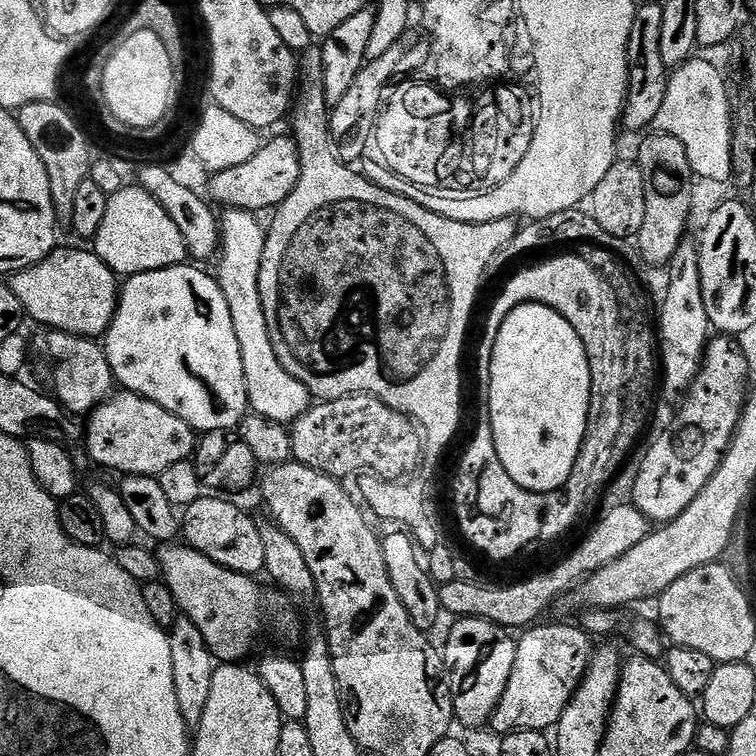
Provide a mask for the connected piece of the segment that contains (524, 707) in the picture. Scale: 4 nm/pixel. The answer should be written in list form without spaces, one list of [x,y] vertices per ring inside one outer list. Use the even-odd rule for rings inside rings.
[[[544,623],[529,627],[517,639],[514,670],[490,721],[490,728],[499,734],[555,729],[592,660],[594,640],[583,628],[575,623]]]

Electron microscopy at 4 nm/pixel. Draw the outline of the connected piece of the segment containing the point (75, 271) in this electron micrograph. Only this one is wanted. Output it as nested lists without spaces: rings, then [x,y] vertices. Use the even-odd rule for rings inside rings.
[[[84,248],[52,249],[45,260],[15,273],[10,280],[18,302],[22,302],[25,313],[32,316],[45,329],[69,332],[75,336],[103,337],[116,316],[120,304],[121,285],[118,277],[102,262],[95,251]]]

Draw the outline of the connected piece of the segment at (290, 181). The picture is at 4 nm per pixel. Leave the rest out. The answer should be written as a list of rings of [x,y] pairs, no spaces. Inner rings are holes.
[[[291,135],[276,136],[256,151],[250,162],[242,166],[230,166],[230,170],[215,173],[212,179],[211,199],[225,209],[244,208],[247,212],[263,213],[263,208],[275,210],[298,186],[300,177],[300,149]],[[220,203],[220,204],[219,204]]]

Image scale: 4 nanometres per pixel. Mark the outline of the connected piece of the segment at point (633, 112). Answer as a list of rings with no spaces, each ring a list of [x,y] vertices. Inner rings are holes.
[[[657,2],[657,4],[641,3],[636,10],[628,43],[628,103],[624,106],[622,117],[622,128],[625,133],[627,131],[643,133],[651,129],[666,95],[670,70],[662,62],[660,49],[663,9],[663,3]]]

